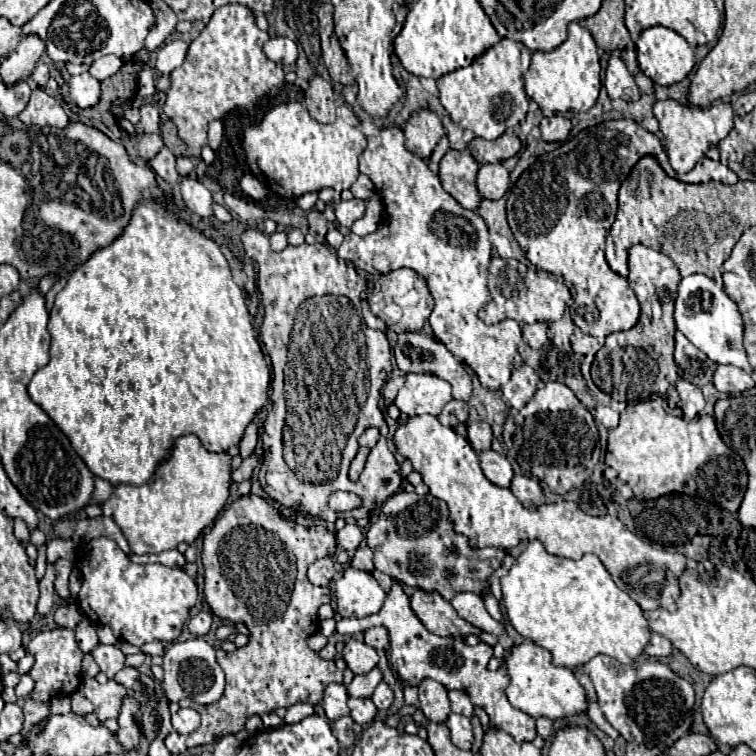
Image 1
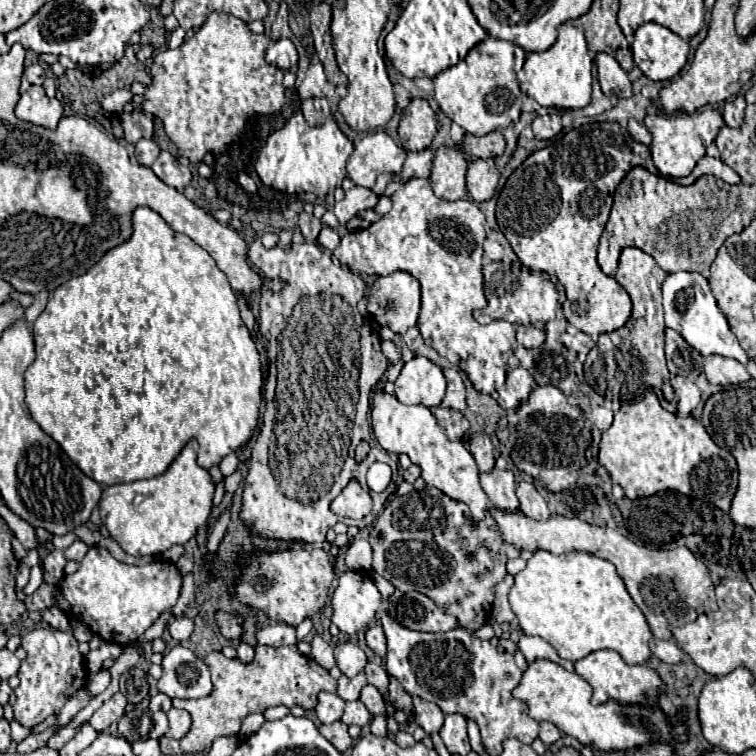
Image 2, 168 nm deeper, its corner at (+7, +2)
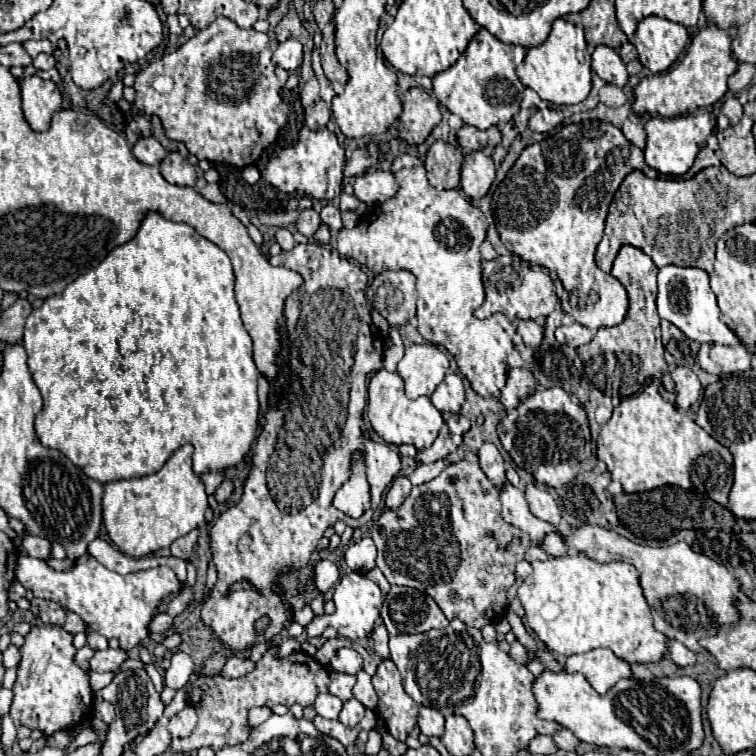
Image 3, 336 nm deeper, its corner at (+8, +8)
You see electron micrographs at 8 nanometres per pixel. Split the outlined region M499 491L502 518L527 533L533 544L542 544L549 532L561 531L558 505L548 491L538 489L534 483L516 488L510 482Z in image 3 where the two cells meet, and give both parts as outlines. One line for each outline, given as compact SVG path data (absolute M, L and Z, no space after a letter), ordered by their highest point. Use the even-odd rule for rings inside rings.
M508 482L504 487L499 488L499 491L502 518L514 526L514 528L527 533L533 544L542 544L543 539L546 538L549 532L561 531L560 526L541 521L541 519L538 519L538 517L532 514L528 506L528 501L526 500L524 487L516 488Z
M534 483L524 484L523 487L528 506L535 517L538 517L541 521L551 523L551 525L558 526L558 523L562 525L558 505L548 491L538 489Z

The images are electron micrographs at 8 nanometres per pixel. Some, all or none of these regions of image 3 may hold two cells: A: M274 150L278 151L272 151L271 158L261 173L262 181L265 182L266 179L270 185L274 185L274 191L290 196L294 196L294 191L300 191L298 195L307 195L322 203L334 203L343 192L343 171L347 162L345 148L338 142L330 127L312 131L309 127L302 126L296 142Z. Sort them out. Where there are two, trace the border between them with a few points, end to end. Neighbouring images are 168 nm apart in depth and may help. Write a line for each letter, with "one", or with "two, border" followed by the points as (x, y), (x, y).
A: one

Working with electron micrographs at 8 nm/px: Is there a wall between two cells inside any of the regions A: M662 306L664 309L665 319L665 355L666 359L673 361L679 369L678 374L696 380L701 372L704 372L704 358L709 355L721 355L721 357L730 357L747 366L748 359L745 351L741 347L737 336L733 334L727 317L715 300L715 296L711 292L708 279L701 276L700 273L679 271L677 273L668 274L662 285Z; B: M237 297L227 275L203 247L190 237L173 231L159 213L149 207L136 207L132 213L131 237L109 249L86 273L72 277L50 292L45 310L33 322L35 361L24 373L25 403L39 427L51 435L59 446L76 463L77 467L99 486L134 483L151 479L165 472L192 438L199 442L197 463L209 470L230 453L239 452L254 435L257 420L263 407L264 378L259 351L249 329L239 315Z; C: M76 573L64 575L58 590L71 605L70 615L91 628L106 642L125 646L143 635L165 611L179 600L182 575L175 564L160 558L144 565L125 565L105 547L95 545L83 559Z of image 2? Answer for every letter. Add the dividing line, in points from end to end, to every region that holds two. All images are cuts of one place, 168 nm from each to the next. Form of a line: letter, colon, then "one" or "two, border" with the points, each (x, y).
A: two, border (666, 328), (670, 327), (676, 330), (704, 357)
B: one
C: one

